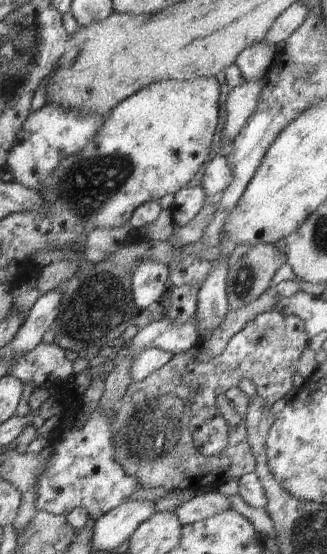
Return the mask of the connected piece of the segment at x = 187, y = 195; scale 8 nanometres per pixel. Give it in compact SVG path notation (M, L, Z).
M202 186L182 188L176 192L174 202L170 206L175 226L182 227L193 220L205 206L204 202L208 197Z

